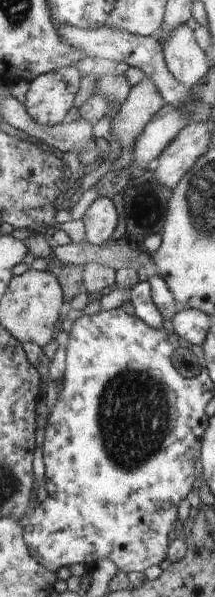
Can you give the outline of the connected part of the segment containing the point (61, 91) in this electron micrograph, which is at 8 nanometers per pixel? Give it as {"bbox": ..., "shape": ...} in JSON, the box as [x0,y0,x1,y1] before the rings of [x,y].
{"bbox":[24,66,82,126],"shape":[[[73,66],[62,67],[55,71],[41,74],[38,78],[31,80],[29,90],[26,94],[24,106],[28,114],[37,123],[44,126],[54,126],[69,119],[69,110],[74,107],[73,99],[79,91],[79,79],[82,74]]]}

